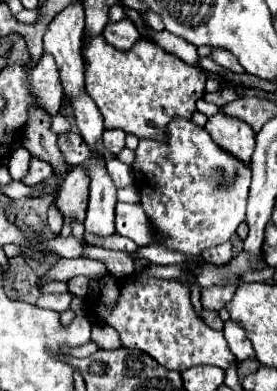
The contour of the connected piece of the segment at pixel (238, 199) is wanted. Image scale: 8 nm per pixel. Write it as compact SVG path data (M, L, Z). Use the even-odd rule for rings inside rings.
M173 117L165 127L165 141L139 139L133 161L135 185L141 193L141 205L155 231L153 245L163 245L187 257L197 257L205 249L221 245L231 239L237 227L245 221L247 193L251 185L251 165L243 163L223 147L219 147L205 127L195 125L191 119Z

